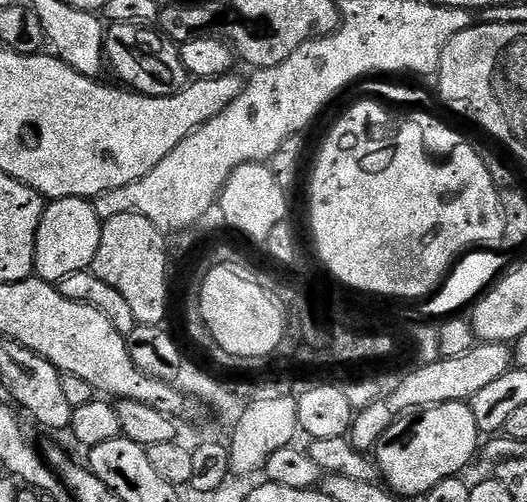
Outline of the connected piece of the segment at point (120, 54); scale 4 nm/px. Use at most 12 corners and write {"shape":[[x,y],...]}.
{"shape":[[111,25],[104,62],[149,98],[188,85],[179,43],[145,26]]}

